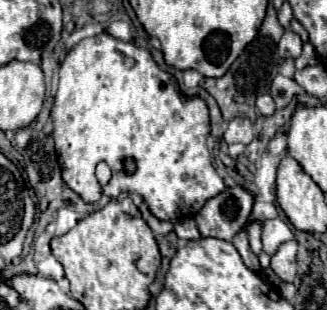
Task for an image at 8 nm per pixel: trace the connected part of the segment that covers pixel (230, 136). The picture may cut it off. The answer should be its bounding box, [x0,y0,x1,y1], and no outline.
[223,118,253,144]

